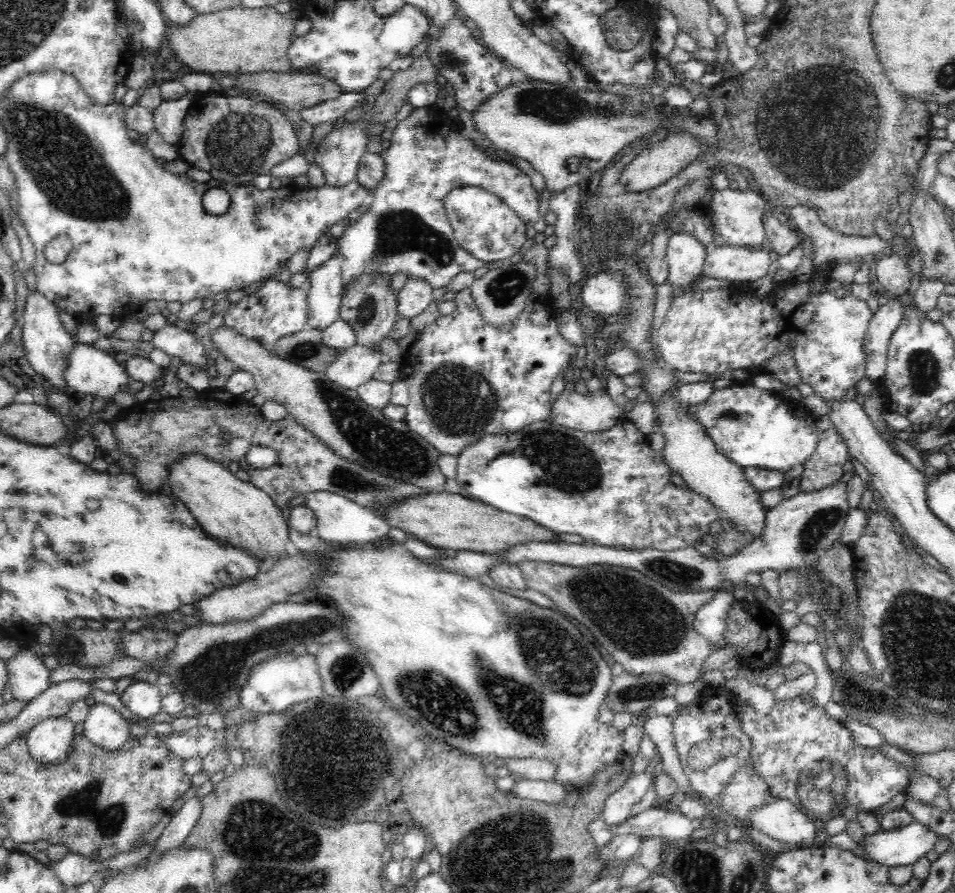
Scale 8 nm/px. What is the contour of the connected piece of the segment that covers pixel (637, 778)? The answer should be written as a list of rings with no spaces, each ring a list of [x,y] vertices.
[[[655,750],[652,758],[648,759],[648,766],[644,768],[644,772],[638,775],[631,774],[624,786],[620,786],[618,790],[606,798],[603,806],[603,820],[612,826],[618,822],[624,822],[628,818],[630,807],[646,795],[654,778],[654,770],[661,763],[661,754],[659,750]]]

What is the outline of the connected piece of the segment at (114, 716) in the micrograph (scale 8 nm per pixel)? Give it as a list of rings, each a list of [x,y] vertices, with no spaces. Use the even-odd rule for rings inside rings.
[[[96,703],[88,709],[88,714],[81,733],[88,741],[106,751],[117,751],[129,741],[130,726],[128,721],[103,703]]]

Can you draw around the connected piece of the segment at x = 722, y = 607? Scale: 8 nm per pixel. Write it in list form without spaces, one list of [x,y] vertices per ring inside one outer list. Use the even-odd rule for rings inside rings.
[[[717,590],[714,598],[696,611],[694,628],[710,642],[713,652],[726,648],[723,634],[727,626],[731,602],[734,602],[731,592]]]

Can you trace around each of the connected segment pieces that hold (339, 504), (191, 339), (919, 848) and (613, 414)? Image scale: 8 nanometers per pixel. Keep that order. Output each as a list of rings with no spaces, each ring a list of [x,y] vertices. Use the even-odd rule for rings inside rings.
[[[314,491],[305,496],[307,507],[317,519],[317,529],[320,539],[324,542],[338,542],[339,544],[370,544],[378,538],[386,538],[390,526],[371,509],[352,502],[344,495],[334,494],[332,491]]]
[[[169,324],[154,332],[151,342],[153,348],[158,348],[171,357],[178,356],[186,365],[200,366],[208,360],[204,346],[192,330],[184,331]]]
[[[915,820],[908,824],[908,826],[903,826],[896,830],[879,830],[872,836],[866,836],[862,846],[864,852],[868,854],[871,860],[882,863],[884,866],[890,866],[890,868],[892,866],[913,866],[919,858],[927,856],[934,848],[939,837],[927,824],[922,824]]]
[[[560,394],[550,403],[553,422],[584,433],[603,433],[618,421],[624,421],[625,412],[611,396],[580,396]]]

